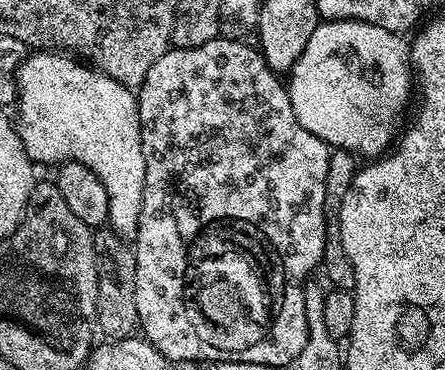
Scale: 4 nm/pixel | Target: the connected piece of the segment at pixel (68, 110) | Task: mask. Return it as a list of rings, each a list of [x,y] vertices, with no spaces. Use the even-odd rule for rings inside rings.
[[[36,50],[25,55],[16,71],[16,87],[20,104],[18,131],[26,154],[37,165],[59,166],[74,160],[94,170],[102,186],[106,186],[112,231],[125,238],[135,237],[146,178],[137,93],[106,73],[56,50]]]

